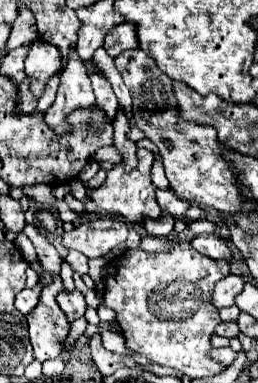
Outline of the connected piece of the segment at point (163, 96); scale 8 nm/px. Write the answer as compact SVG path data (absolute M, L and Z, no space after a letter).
M140 47L120 53L116 57L116 69L132 93L132 117L136 127L158 147L166 177L174 193L182 199L208 205L216 211L238 213L240 183L232 167L220 155L218 137L210 125L194 125L194 121L178 117L178 103L174 101L172 89L174 81L166 77L166 73L162 73Z

